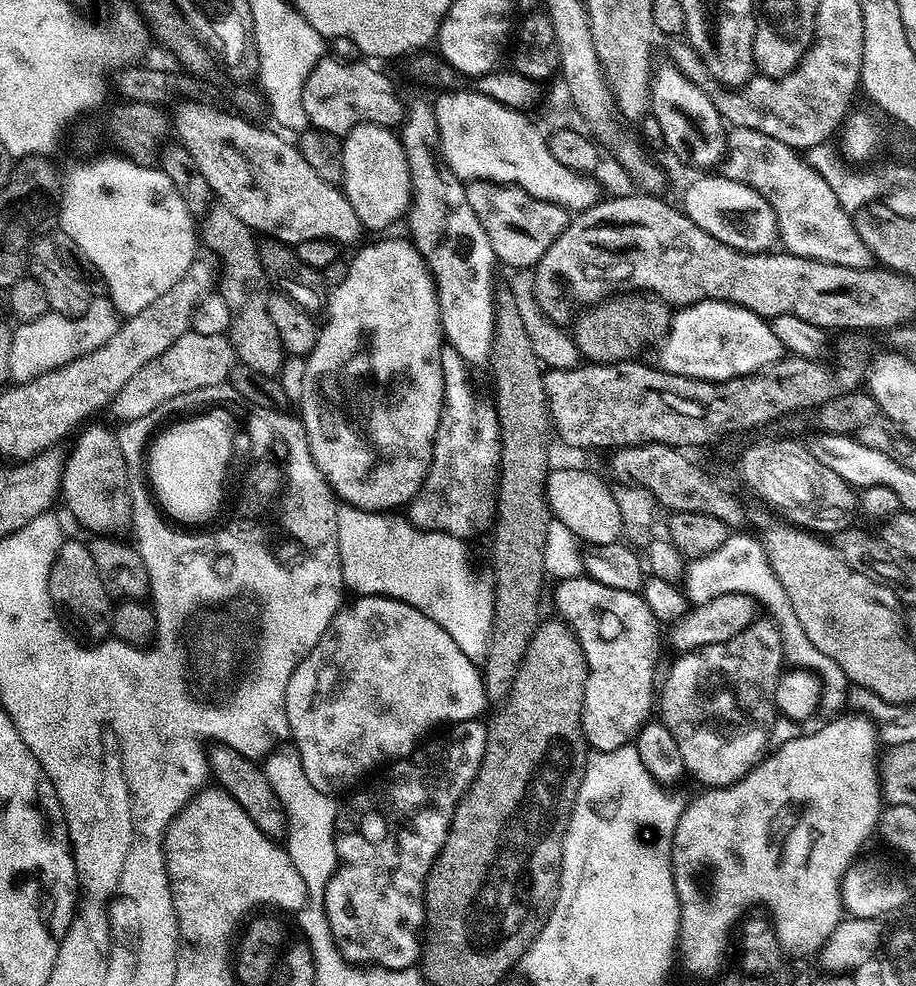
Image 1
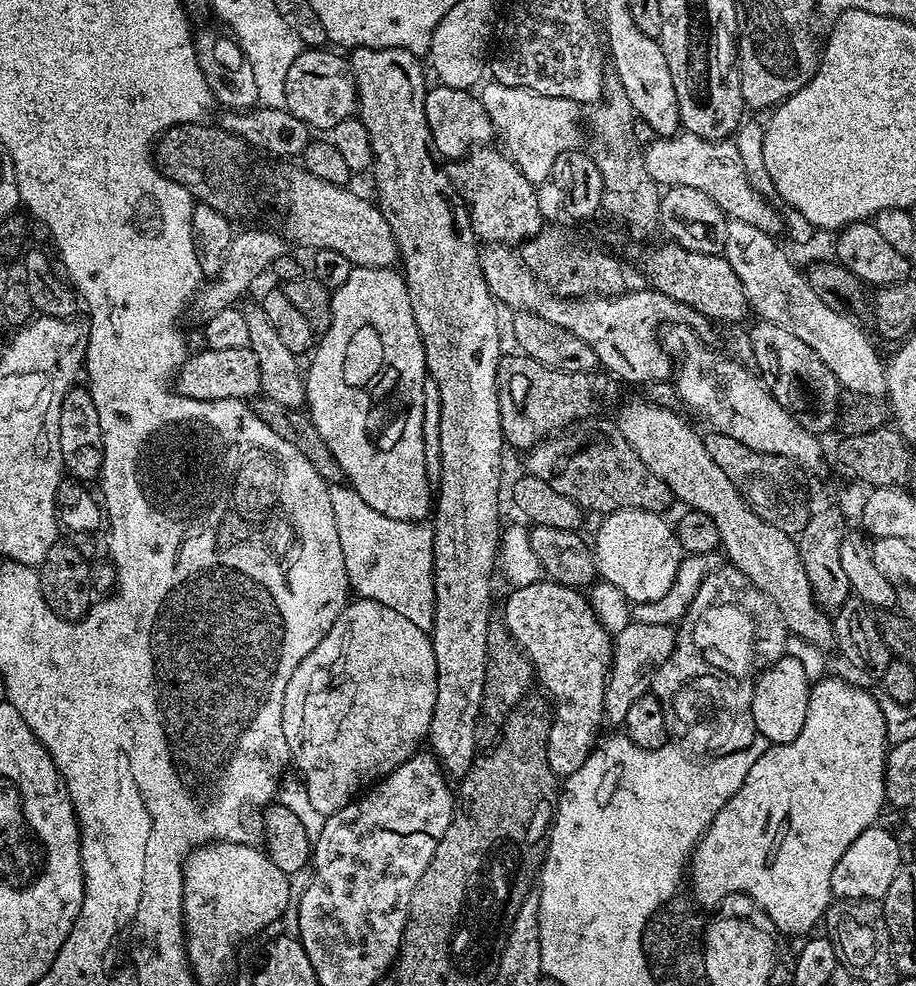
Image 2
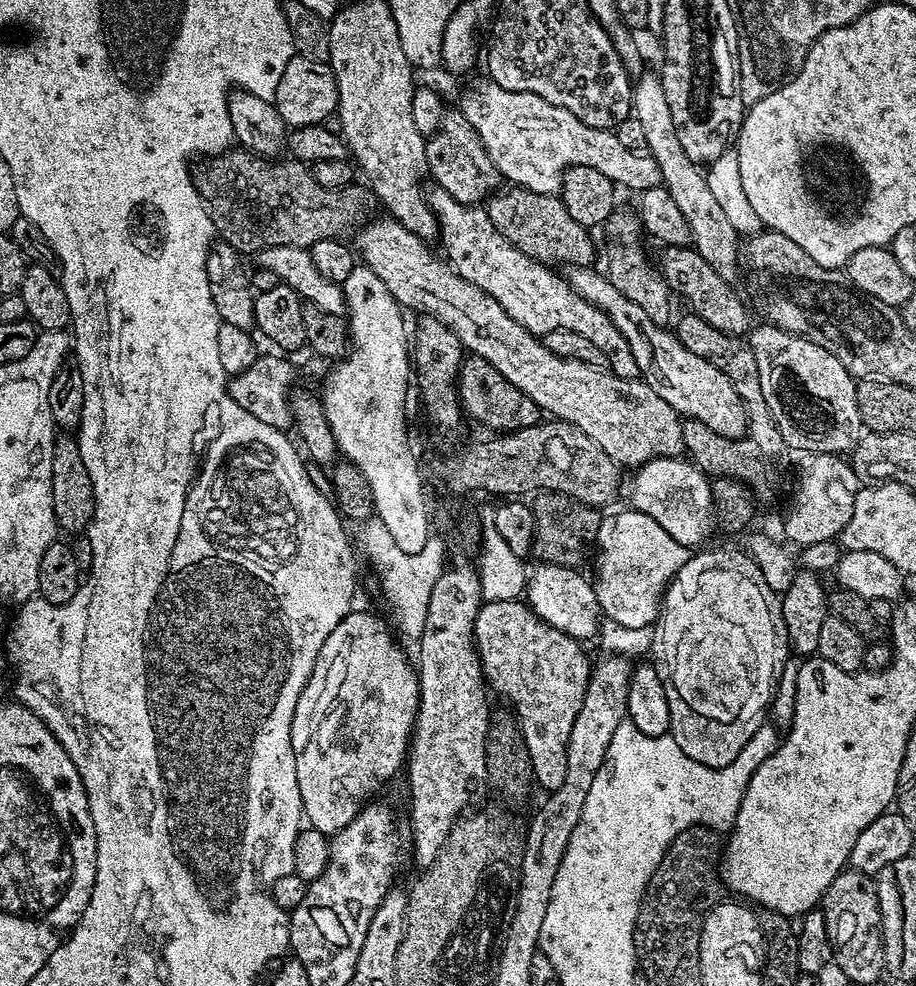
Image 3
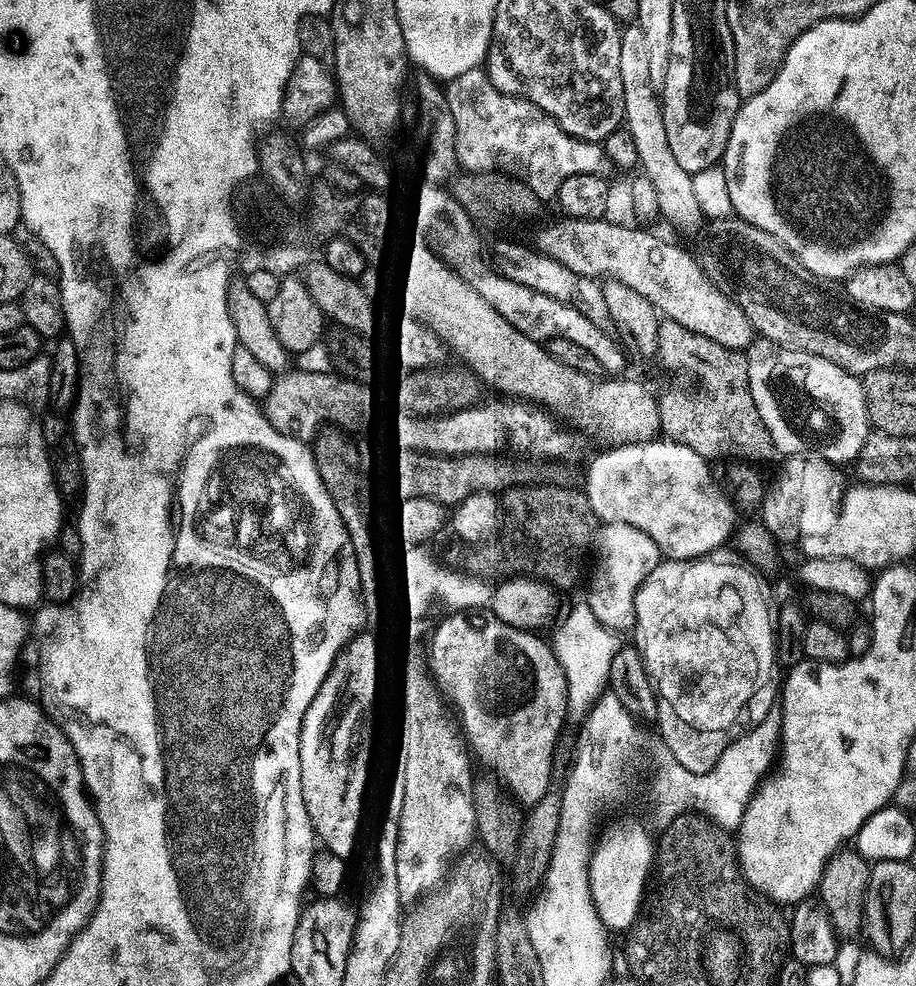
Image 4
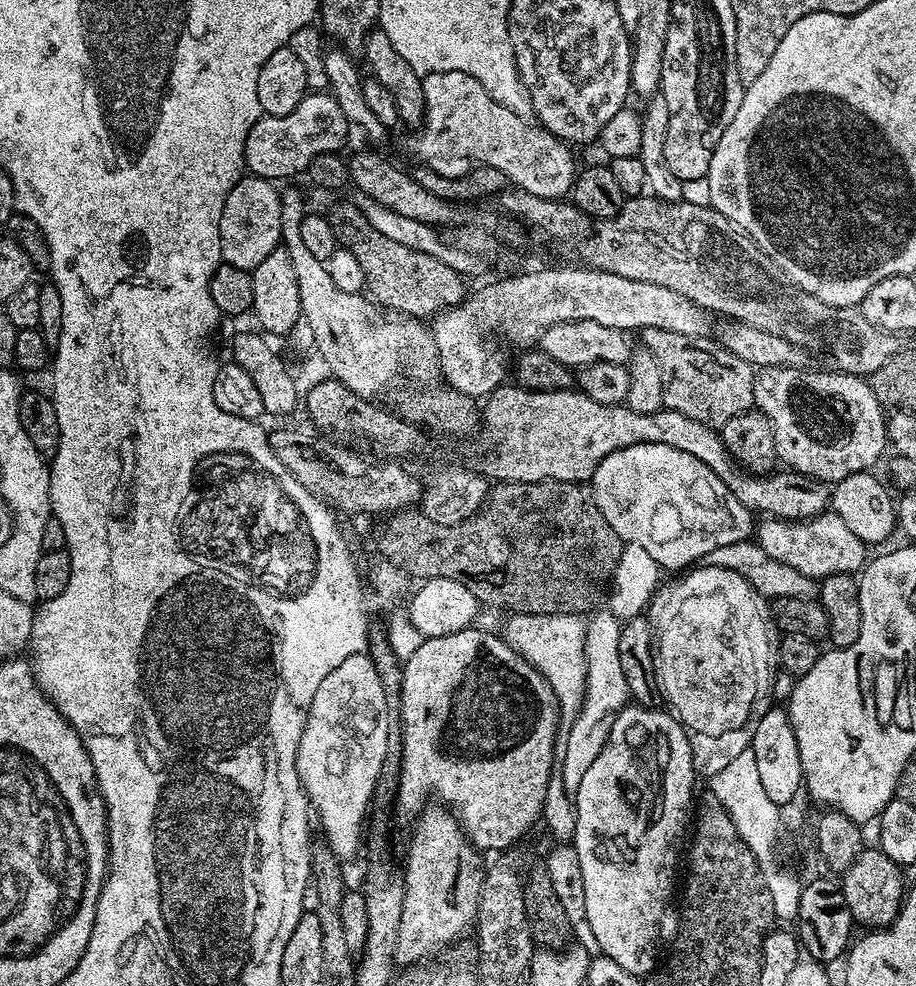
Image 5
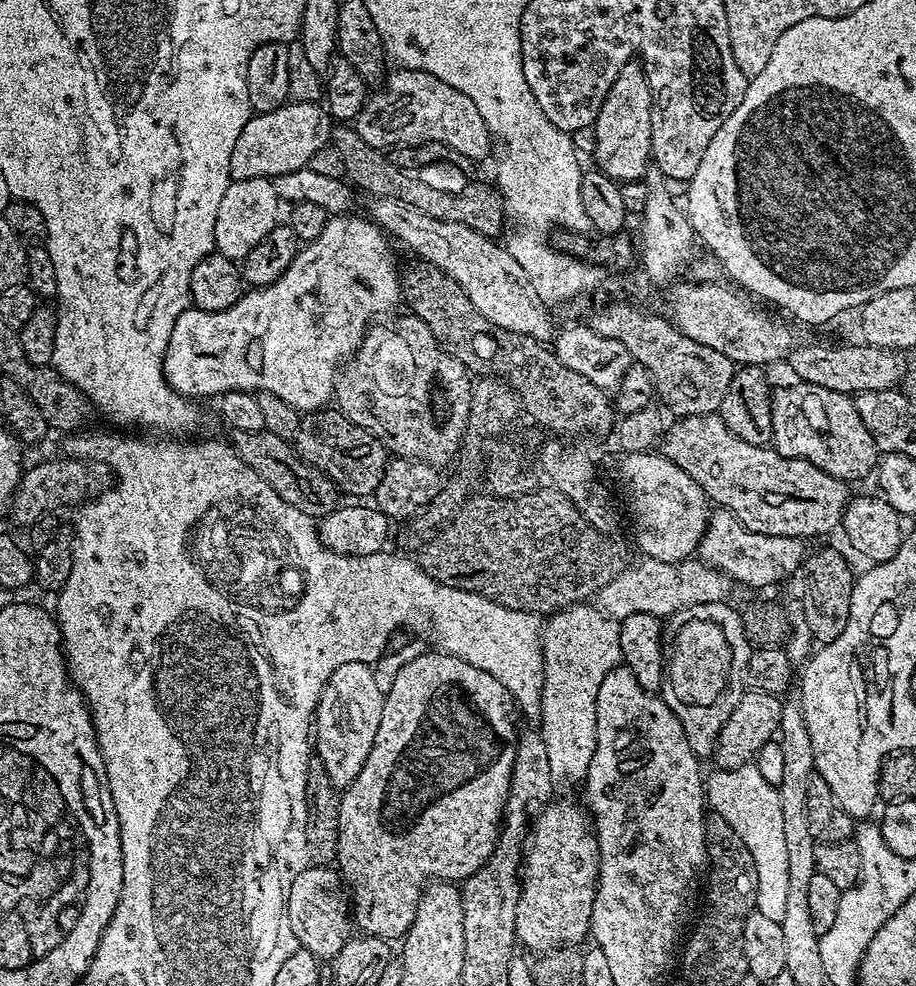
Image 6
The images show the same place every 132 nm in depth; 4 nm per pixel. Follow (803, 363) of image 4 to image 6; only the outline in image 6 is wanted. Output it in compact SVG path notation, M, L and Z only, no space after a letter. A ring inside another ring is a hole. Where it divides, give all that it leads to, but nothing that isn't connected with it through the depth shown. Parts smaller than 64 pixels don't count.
M804 381L779 386L773 391L771 417L774 418L773 447L783 457L810 461L831 477L852 484L875 471L880 451L873 435L862 422L855 399L845 392L827 390Z

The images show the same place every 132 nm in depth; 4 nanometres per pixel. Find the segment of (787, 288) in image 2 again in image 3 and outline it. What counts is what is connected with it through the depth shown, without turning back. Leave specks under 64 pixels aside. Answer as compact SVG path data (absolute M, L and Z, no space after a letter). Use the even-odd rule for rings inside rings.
M655 71L646 72L639 77L640 81L638 79L635 81L632 89L632 106L634 116L642 122L643 133L646 134L647 151L658 162L663 187L668 189L670 198L678 202L678 210L682 210L686 218L690 240L696 251L702 258L706 258L706 262L710 262L710 266L714 266L714 270L723 280L735 281L736 259L741 259L742 256L741 237L726 218L726 214L722 212L717 199L711 194L705 173L697 165L692 164L682 150L670 116L666 94L662 94L662 82L659 75Z

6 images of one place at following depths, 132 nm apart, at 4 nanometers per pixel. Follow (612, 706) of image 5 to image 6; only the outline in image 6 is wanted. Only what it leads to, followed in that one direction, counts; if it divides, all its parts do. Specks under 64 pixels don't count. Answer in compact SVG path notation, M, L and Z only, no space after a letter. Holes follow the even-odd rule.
M591 603L573 604L557 612L543 633L544 697L541 699L541 723L538 725L546 742L546 758L550 758L550 774L557 785L579 785L588 775L596 745L596 699L602 682L621 663L620 626Z

